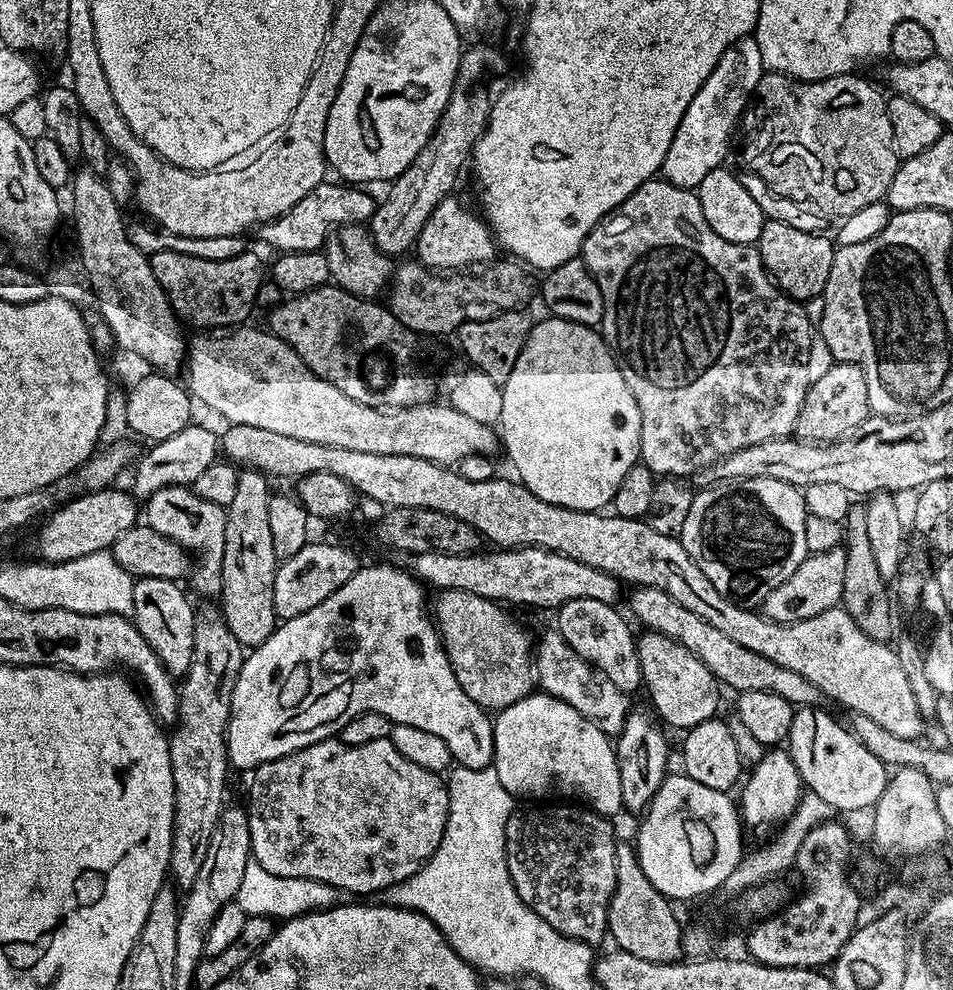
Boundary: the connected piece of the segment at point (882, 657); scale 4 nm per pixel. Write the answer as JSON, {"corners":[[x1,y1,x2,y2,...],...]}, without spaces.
{"corners":[[228,424,223,436,219,437,223,455,231,463,244,468,257,468,269,478,275,476,292,476,299,478,306,474,335,474,342,478,361,497,369,496,375,501,382,502,387,509,410,506,411,508,425,508,426,510,442,510,442,514,454,514,454,518,462,518,474,530,480,533,489,545,496,548,545,548,551,552,566,554,588,566,594,566,616,577,622,582,629,580,629,585,643,586,666,590,670,598,682,602,686,610,698,614,698,618,706,618,710,626,722,630,734,642,746,646,746,650,754,650,754,654,762,654,778,666,786,666,796,674,802,674,810,682,814,682,825,697,830,696,840,704,848,707,849,713,857,712,866,714,866,718,874,718,890,734,898,734,898,738,920,740,920,723,922,717,918,710,918,702,914,700,914,693,910,690,910,682,906,682,906,673,898,662,895,647,882,641,875,641,867,637,855,625,850,614,840,606,826,610,814,618,799,620,793,624,779,624,769,620,767,616,743,604,734,604,727,600,718,590,714,590,710,578,698,570,694,558,686,554,680,541,674,537,658,534,647,519,631,520,604,510,583,512,570,510,550,502,542,502,523,484,512,480,493,478,486,482,470,482,470,478,462,478,462,474,455,467,435,464,426,458,410,458,402,454,366,454,362,450,345,450,342,446,326,446,322,442,302,442,302,438,289,438,287,434,277,434,271,430,262,430,258,426,245,424]]}

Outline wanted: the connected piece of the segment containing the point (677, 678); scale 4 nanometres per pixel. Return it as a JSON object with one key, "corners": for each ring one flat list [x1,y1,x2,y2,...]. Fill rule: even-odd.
{"corners":[[651,630,641,633,636,641,638,662,642,666,642,684,645,689,648,687,655,715,665,725,668,723,679,730,687,730,713,719,717,715,716,707,720,704,721,689,710,670,706,670,706,666,702,666,702,662,698,662,698,658,694,658,686,646,674,642,674,638]]}

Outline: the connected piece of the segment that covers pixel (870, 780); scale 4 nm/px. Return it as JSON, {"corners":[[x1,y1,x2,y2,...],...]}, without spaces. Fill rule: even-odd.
{"corners":[[800,706,796,708,794,722,790,722,790,734,786,741,786,751,792,757,798,770,803,787,811,795,822,798,837,813,860,812,863,808,871,809,882,798,882,790,888,785,889,769,881,760,874,758,862,742,847,727,844,728,828,712,823,712,820,706]]}

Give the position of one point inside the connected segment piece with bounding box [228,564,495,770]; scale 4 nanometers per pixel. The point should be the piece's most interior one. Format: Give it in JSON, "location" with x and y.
{"location":[371,647]}

